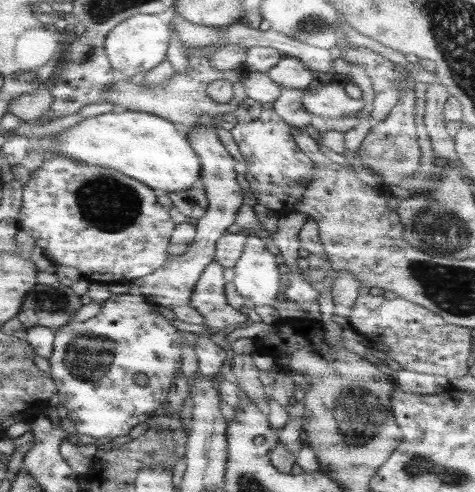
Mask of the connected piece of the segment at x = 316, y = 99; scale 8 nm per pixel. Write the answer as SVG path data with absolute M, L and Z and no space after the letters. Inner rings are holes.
M326 82L316 90L303 91L301 106L317 118L356 116L363 108L362 99L352 99L343 91L340 82Z

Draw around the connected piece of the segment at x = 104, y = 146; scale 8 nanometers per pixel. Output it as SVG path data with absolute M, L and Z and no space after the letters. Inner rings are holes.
M107 112L103 114L99 114L92 117L85 117L85 119L77 122L74 126L69 127L68 129L63 129L59 131L59 133L54 134L53 136L47 136L45 134L43 137L52 137L55 140L55 145L53 145L53 149L51 149L51 155L55 156L65 156L65 158L71 158L71 160L77 160L77 162L83 162L85 166L95 166L95 168L107 168L107 170L113 170L113 172L119 172L119 174L123 174L123 176L127 176L127 178L133 178L133 180L137 180L137 182L141 182L141 184L145 184L145 186L149 186L153 191L154 190L162 190L166 193L173 193L178 191L185 191L189 188L198 185L199 183L199 175L200 175L200 166L199 166L199 158L193 152L191 148L189 140L187 140L187 136L181 136L175 128L173 128L173 124L169 124L169 122L165 122L165 120L161 120L161 118L157 118L157 116L149 116L149 114L143 114L143 112Z

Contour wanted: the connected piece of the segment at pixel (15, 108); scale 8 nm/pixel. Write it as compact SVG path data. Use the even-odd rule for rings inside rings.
M44 83L27 94L7 100L6 110L26 123L39 118L41 114L47 112L47 108L51 104L51 93L47 87L48 85Z

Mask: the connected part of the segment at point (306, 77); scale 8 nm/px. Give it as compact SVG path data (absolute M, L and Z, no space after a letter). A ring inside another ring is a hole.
M284 57L275 66L264 72L267 76L280 86L293 90L304 90L307 84L315 78L315 75L307 69L299 60Z

